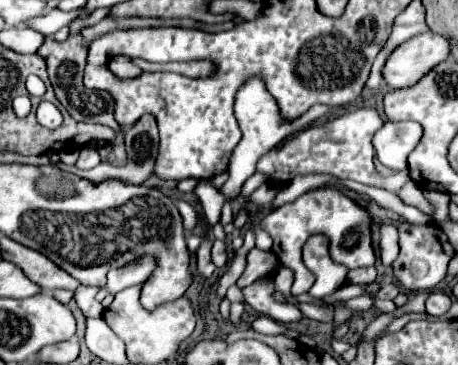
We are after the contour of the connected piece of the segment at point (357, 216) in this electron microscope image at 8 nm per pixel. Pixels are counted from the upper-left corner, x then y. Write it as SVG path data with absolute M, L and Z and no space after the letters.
M319 188L311 190L303 196L299 196L295 202L283 204L279 208L266 213L260 221L273 238L273 252L279 256L279 260L295 272L295 282L291 286L291 294L303 294L307 292L315 276L305 268L301 260L301 248L303 244L315 236L325 234L329 238L329 252L335 262L345 264L347 268L359 268L359 266L373 266L375 264L375 252L371 248L371 234L369 234L369 214L359 208L353 200L349 200L345 194L333 188Z

